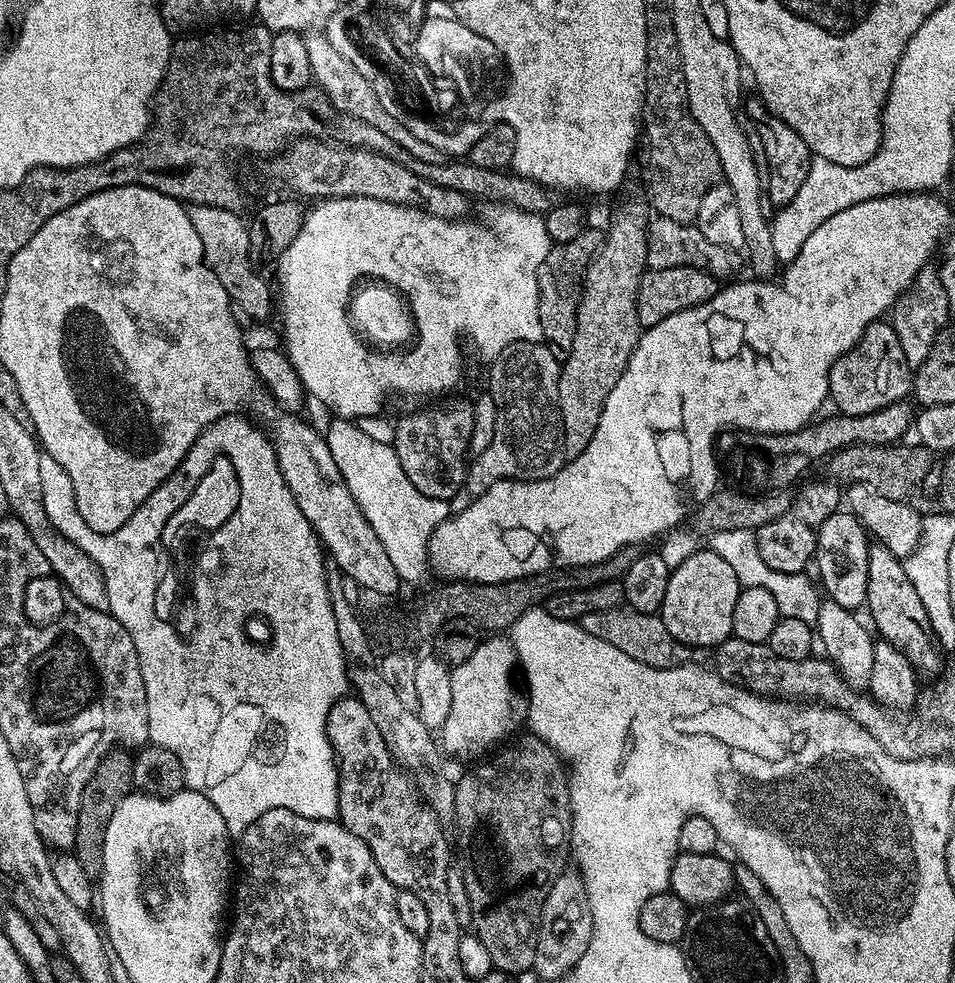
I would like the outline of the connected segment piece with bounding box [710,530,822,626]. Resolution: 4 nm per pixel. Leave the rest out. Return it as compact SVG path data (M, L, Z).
M722 530L721 532L711 533L710 540L712 540L711 551L718 553L722 558L726 558L726 562L730 562L734 574L740 579L744 588L759 588L771 599L773 596L784 607L782 609L783 615L798 618L798 622L806 622L813 626L818 622L818 614L822 603L821 589L815 583L812 585L807 580L807 575L795 572L779 572L771 569L759 556L755 531Z

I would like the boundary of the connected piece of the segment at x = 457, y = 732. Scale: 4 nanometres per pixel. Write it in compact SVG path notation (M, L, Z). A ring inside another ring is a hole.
M492 634L492 635L489 635L487 638L489 640L486 640L486 638L484 638L479 641L477 649L474 650L470 658L466 658L465 661L457 663L455 667L451 669L452 681L450 682L450 685L451 685L450 712L446 716L446 720L444 722L443 728L439 729L438 740L439 740L439 743L442 745L442 748L445 748L445 750L448 751L449 754L452 755L453 758L456 760L472 760L473 759L472 761L475 761L477 758L480 758L480 757L475 758L475 756L480 756L483 754L483 752L490 751L491 748L494 747L495 744L499 742L499 740L506 739L507 736L510 735L511 732L514 731L515 728L519 726L519 724L523 725L525 721L527 721L527 718L528 718L528 702L527 702L525 693L521 691L521 689L519 692L519 690L516 689L515 682L512 681L512 675L514 675L515 672L517 675L517 672L518 672L518 661L516 659L515 646L512 645L511 639L505 638L503 635L500 635L500 634Z

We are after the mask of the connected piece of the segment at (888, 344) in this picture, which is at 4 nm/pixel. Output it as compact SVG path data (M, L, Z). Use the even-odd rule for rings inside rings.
M877 322L870 325L862 338L845 354L839 356L828 371L828 395L845 416L861 416L874 410L882 410L891 404L899 404L904 395L912 392L914 370L902 354L898 334L894 334L891 323Z

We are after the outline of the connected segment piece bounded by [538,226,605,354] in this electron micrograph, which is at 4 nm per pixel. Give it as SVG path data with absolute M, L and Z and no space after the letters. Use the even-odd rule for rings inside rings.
M589 226L582 234L578 234L578 238L556 244L555 252L544 258L545 264L539 274L538 314L542 322L544 340L557 353L567 354L572 349L576 333L576 314L580 305L580 296L584 292L584 275L599 252L604 237L605 233L601 229L599 232L595 226Z

